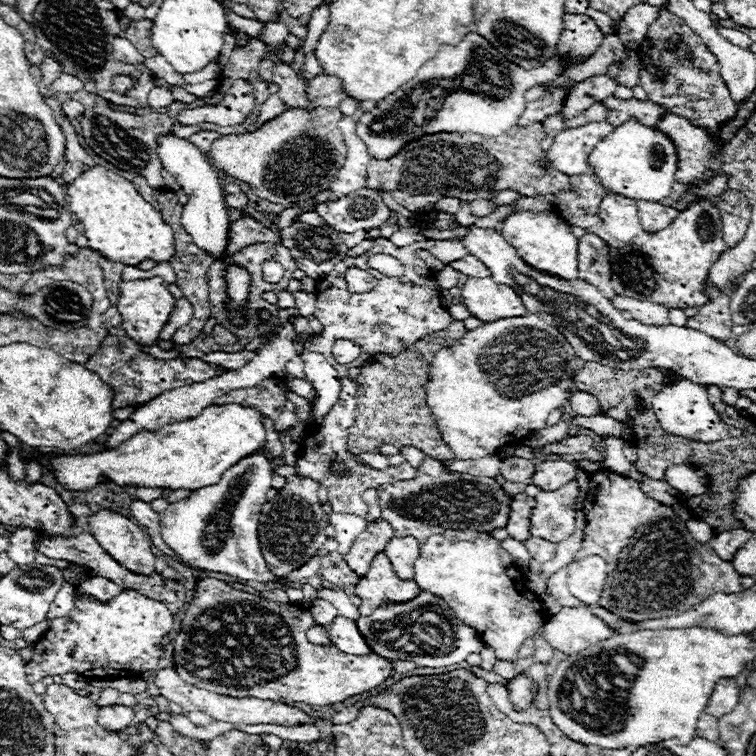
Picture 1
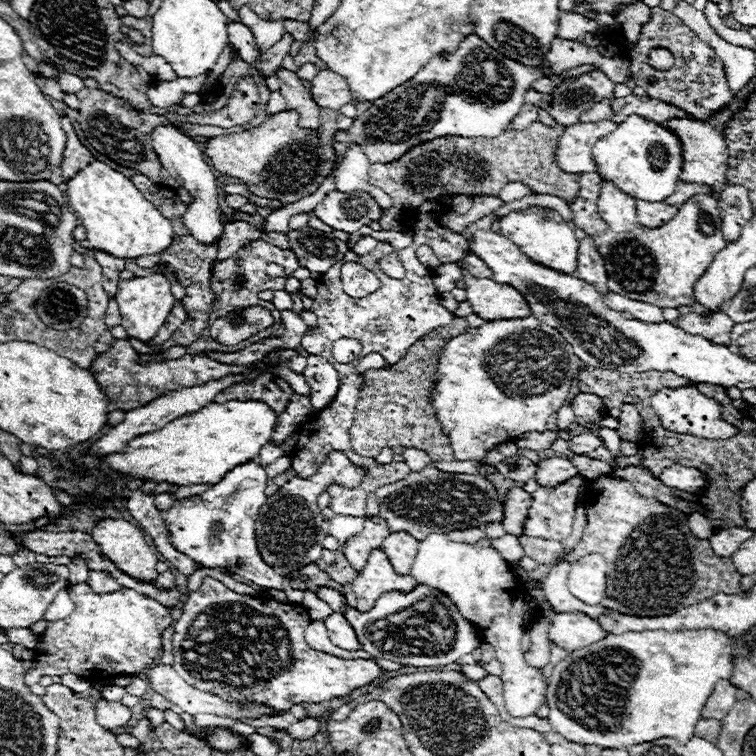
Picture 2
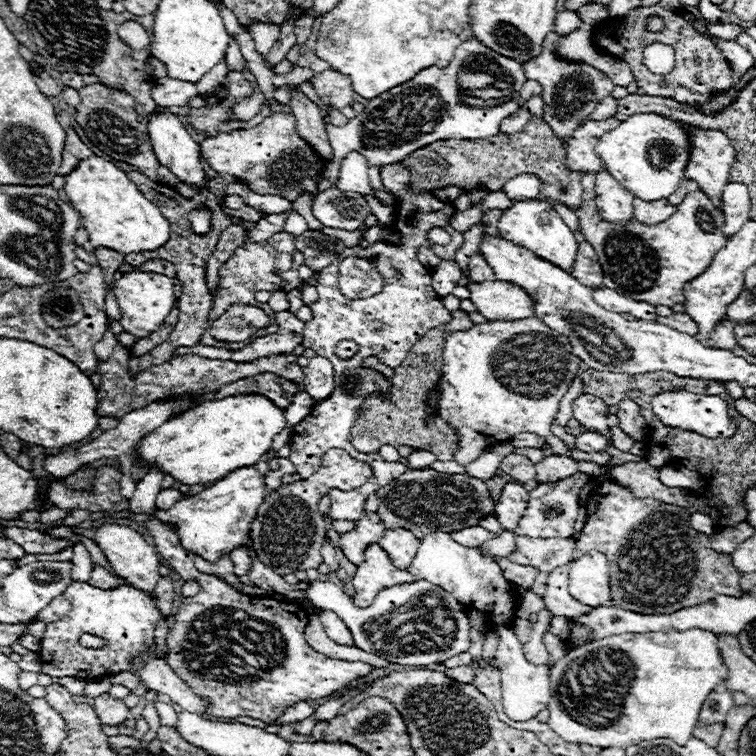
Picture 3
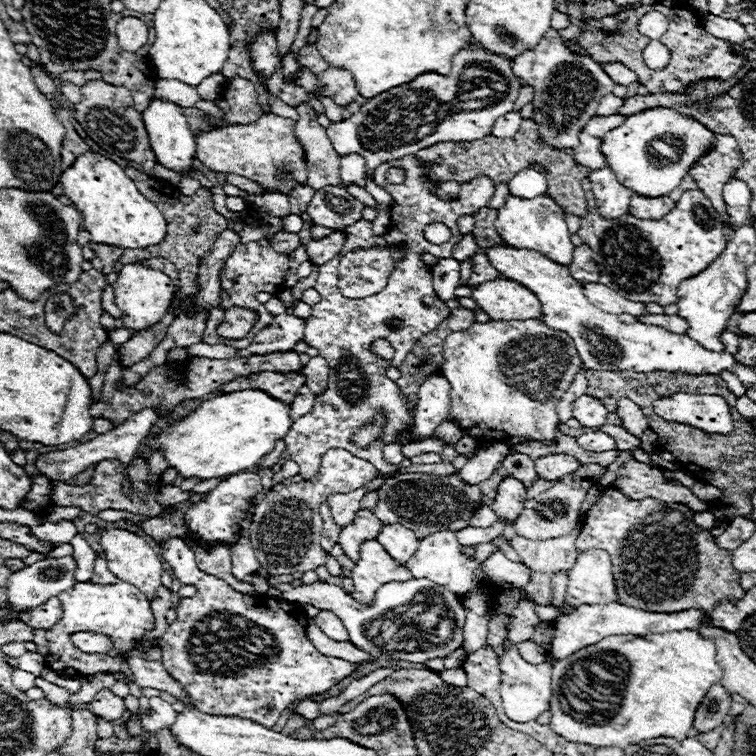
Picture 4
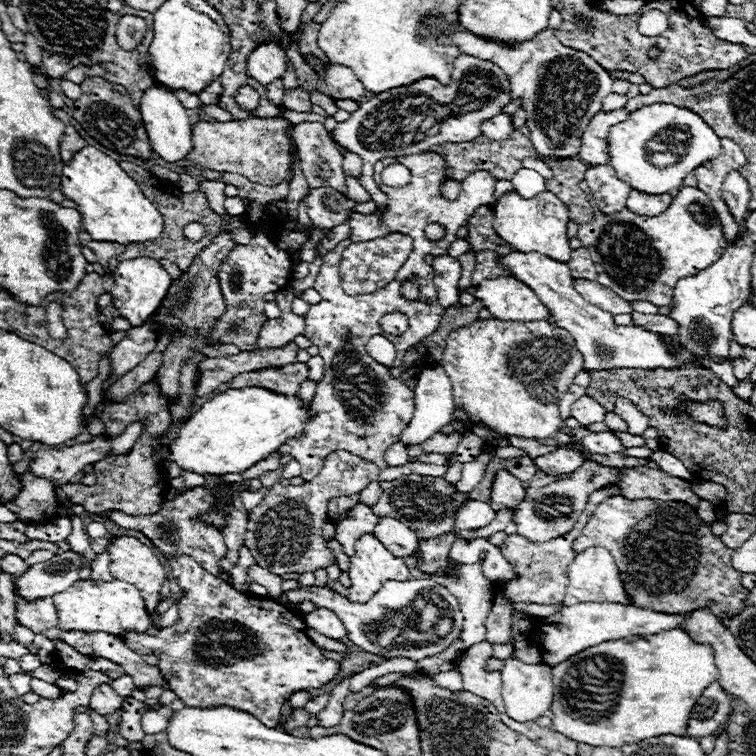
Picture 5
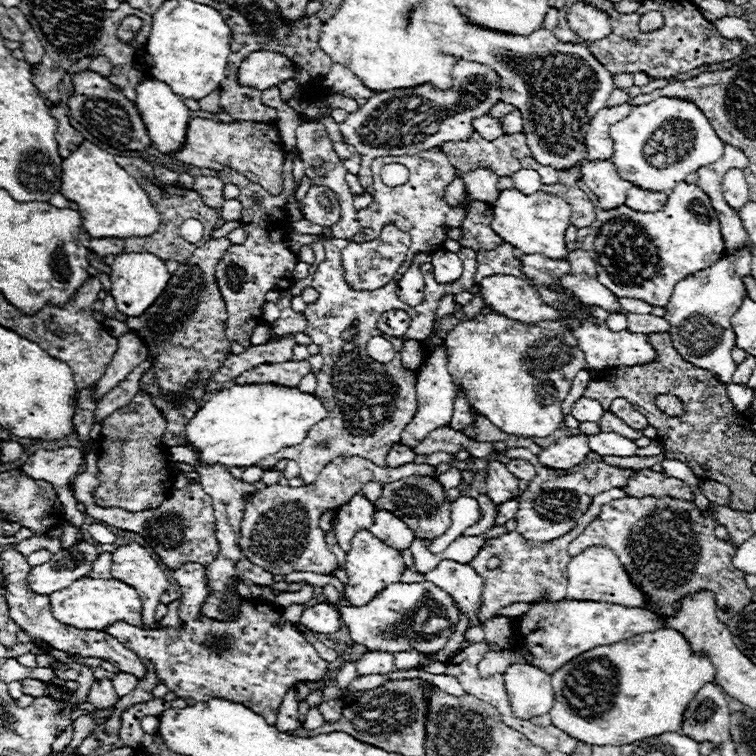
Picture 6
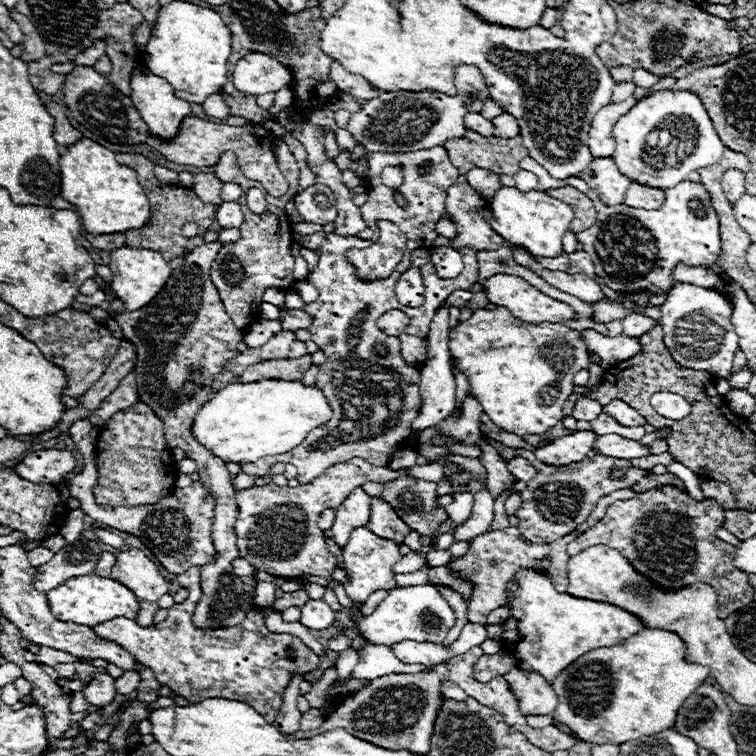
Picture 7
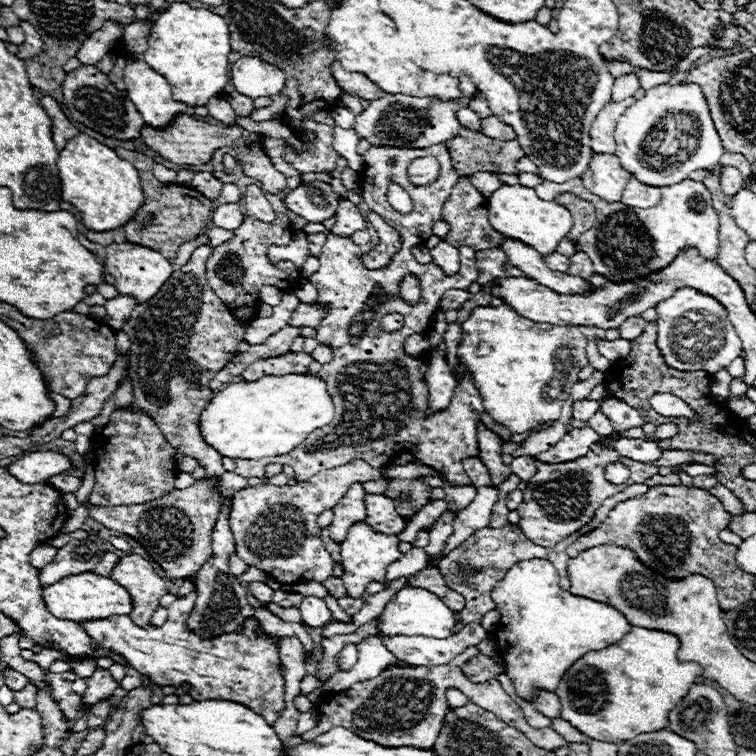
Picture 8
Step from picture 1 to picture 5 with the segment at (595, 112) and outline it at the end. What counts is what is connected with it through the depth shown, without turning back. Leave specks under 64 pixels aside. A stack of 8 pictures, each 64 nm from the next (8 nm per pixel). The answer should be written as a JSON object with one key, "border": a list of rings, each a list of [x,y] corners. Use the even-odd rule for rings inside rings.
{"border":[[[608,94],[608,98],[604,98],[604,106],[602,110],[618,110],[620,106],[626,106],[628,98],[624,94]]]}

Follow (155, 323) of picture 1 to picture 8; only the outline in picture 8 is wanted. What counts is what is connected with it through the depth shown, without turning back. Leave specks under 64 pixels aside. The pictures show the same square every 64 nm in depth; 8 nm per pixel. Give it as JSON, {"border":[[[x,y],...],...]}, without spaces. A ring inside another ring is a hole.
{"border":[[[122,242],[122,244],[110,244],[106,246],[106,256],[104,256],[104,268],[110,276],[114,276],[116,280],[116,288],[120,294],[128,294],[134,296],[140,304],[146,302],[148,298],[152,298],[160,286],[172,276],[174,268],[172,264],[158,252],[152,250],[148,246],[140,246],[140,244],[132,244],[132,242]]]}

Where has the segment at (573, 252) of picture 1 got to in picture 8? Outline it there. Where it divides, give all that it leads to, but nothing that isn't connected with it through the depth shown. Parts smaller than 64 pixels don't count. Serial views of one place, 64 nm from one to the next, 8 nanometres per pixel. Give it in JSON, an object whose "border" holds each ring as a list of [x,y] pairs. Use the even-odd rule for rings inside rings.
{"border":[[[502,184],[488,198],[488,220],[490,220],[490,226],[498,230],[502,236],[522,240],[524,244],[532,246],[544,256],[556,252],[556,246],[560,244],[560,240],[566,238],[566,234],[572,228],[572,216],[564,206],[542,200],[536,196],[534,188],[526,188],[520,184],[514,184],[514,186]]]}

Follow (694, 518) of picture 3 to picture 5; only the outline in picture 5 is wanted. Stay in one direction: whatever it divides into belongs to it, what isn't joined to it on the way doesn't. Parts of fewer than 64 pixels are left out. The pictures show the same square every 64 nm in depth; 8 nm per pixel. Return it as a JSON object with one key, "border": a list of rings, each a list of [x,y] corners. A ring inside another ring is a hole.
{"border":[[[700,500],[698,502],[698,508],[696,508],[696,512],[700,514],[700,520],[704,520],[704,522],[716,522],[716,516],[714,516],[714,506],[710,504],[710,502],[706,502],[706,500]]]}

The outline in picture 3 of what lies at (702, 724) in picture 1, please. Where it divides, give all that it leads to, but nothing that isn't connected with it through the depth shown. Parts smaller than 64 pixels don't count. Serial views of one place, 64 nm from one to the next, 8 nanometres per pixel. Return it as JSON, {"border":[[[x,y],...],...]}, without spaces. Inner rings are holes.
{"border":[[[698,724],[694,730],[694,738],[700,738],[702,742],[706,742],[708,746],[714,748],[722,736],[722,728],[724,728],[724,724],[714,724],[714,726],[700,726]]]}

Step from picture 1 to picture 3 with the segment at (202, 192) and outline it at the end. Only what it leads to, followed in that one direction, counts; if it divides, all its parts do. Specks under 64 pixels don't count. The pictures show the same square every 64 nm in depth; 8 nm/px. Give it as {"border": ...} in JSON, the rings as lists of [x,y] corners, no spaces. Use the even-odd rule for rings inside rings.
{"border":[[[152,112],[148,116],[150,116],[148,134],[150,134],[150,142],[152,142],[158,162],[162,166],[166,166],[170,172],[174,172],[178,176],[178,180],[182,180],[186,184],[196,184],[198,188],[206,188],[206,182],[204,182],[206,174],[200,164],[200,146],[198,146],[198,142],[194,142],[194,138],[190,136],[188,128],[180,122],[180,118],[170,112]],[[204,208],[194,210],[190,222],[192,222],[192,228],[194,228],[198,234],[206,234],[206,230],[210,228],[210,212],[206,212]]]}

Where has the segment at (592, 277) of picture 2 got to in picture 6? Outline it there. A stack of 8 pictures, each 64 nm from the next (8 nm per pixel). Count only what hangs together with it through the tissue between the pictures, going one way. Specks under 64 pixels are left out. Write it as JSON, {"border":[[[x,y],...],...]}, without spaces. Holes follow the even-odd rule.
{"border":[[[572,250],[572,252],[568,252],[566,258],[570,262],[570,272],[572,274],[596,276],[596,264],[592,262],[592,258],[586,250]]]}

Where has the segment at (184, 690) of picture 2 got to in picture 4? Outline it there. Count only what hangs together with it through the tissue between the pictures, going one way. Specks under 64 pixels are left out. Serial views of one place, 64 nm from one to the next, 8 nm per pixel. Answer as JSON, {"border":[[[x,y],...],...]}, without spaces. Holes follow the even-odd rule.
{"border":[[[126,654],[124,660],[130,666],[130,678],[134,684],[138,684],[140,688],[156,688],[162,692],[172,694],[176,700],[184,702],[188,706],[188,694],[184,694],[182,686],[178,686],[178,682],[174,682],[172,676],[168,676],[168,672],[164,670],[162,662],[148,662],[142,660],[140,656],[134,654]]]}

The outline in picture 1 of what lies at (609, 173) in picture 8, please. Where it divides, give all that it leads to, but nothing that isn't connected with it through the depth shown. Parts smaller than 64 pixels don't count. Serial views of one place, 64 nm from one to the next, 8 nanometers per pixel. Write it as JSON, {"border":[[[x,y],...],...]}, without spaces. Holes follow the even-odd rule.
{"border":[[[608,192],[602,198],[598,212],[606,224],[606,232],[618,240],[630,240],[642,230],[636,200],[632,198]]]}

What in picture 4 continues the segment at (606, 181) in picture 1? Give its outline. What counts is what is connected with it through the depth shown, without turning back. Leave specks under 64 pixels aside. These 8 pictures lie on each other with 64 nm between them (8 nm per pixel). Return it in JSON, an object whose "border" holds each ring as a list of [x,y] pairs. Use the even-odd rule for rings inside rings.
{"border":[[[660,106],[660,108],[650,108],[638,114],[632,114],[618,128],[612,128],[604,136],[602,150],[604,150],[604,156],[608,158],[608,166],[624,186],[628,186],[640,196],[658,198],[658,196],[668,196],[682,182],[682,178],[688,174],[694,162],[700,156],[704,156],[712,146],[714,146],[714,132],[710,132],[704,124],[676,110]],[[662,136],[682,138],[682,156],[680,160],[668,166],[656,166],[656,162],[652,160],[656,154],[650,154],[650,142],[662,140]]]}

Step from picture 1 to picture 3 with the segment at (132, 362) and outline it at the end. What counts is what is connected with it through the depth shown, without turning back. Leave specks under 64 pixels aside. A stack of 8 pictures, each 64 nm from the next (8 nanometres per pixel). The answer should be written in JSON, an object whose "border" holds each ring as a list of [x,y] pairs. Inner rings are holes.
{"border":[[[116,344],[112,356],[108,362],[98,364],[98,374],[102,376],[102,384],[98,390],[98,416],[116,416],[122,418],[124,414],[132,412],[132,410],[140,410],[152,402],[160,402],[160,400],[170,400],[182,394],[206,394],[206,392],[216,392],[220,386],[232,382],[232,380],[240,380],[240,378],[248,378],[254,374],[262,374],[262,372],[272,372],[272,374],[280,374],[282,378],[292,378],[292,382],[298,382],[300,390],[304,390],[304,372],[296,362],[294,354],[276,354],[276,356],[268,356],[268,358],[256,358],[252,362],[232,362],[232,360],[210,360],[210,358],[200,358],[196,354],[186,354],[186,356],[174,356],[172,360],[160,364],[160,366],[152,366],[150,370],[146,370],[144,374],[138,374],[136,378],[128,376],[128,360],[130,360],[130,352],[126,346]]]}

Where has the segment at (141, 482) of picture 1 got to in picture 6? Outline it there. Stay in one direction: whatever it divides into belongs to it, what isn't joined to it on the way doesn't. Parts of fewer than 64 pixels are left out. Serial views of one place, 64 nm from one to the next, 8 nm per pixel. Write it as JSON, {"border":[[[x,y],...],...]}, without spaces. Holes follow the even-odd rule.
{"border":[[[232,384],[216,392],[188,422],[186,436],[202,452],[202,462],[220,462],[228,468],[248,468],[258,460],[300,444],[308,430],[328,416],[316,394],[274,384]],[[174,446],[167,450],[168,458],[172,462],[188,462],[188,464],[198,464],[196,452],[192,452],[192,448],[188,446]]]}

